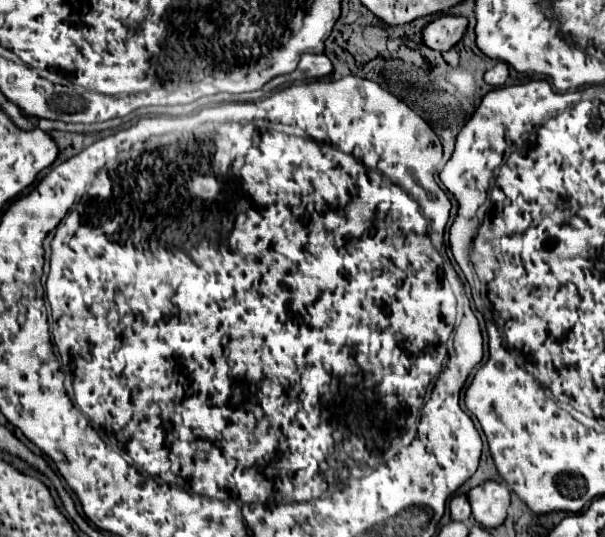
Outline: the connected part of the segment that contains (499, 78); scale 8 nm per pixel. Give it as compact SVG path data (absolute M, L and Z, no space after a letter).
M498 62L494 68L490 68L486 74L484 74L484 80L490 84L490 86L502 86L508 78L508 64L506 62Z

